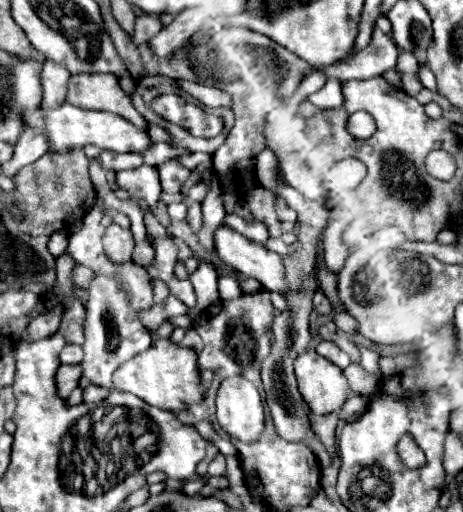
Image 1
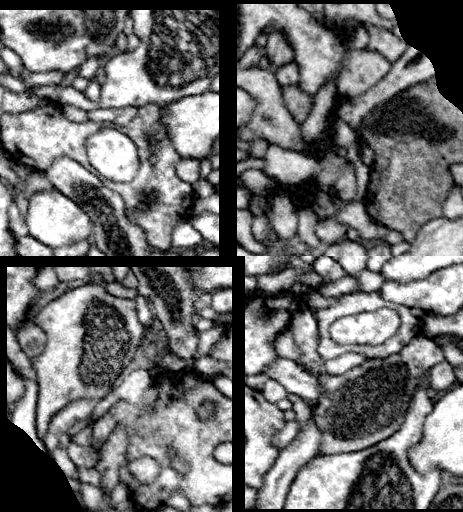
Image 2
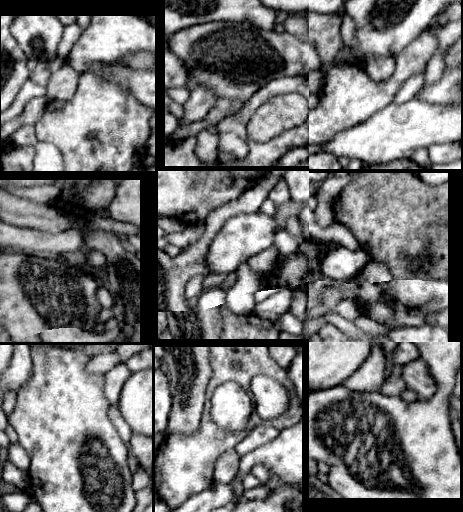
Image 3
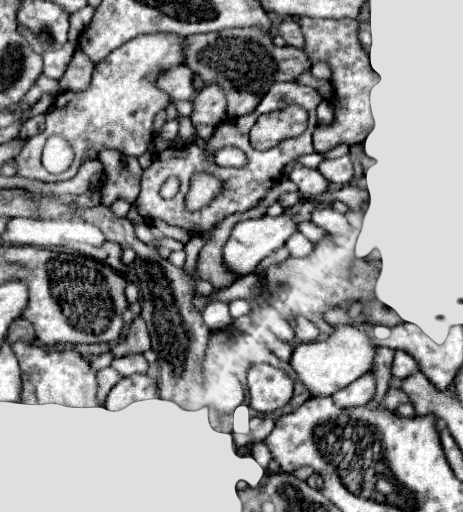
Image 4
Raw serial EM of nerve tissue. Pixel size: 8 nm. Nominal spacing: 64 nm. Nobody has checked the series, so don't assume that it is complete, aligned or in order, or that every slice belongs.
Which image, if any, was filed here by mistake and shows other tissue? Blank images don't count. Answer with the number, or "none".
none

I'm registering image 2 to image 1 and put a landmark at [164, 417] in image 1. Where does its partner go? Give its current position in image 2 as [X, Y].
[159, 96]

